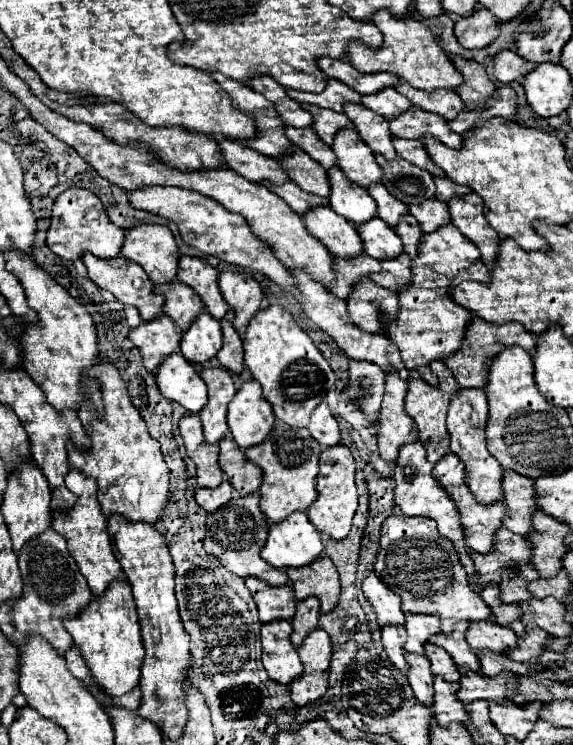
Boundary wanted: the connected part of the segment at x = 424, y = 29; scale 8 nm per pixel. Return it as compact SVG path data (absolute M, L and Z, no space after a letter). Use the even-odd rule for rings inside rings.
M388 10L376 12L376 16L372 16L372 22L376 22L380 32L384 34L384 44L382 48L372 50L360 42L352 42L348 46L348 60L352 66L356 66L362 72L372 72L372 74L392 72L400 80L408 82L412 88L428 90L428 92L438 90L438 88L456 90L458 86L462 86L464 82L462 74L454 68L450 56L442 50L440 38L436 38L424 22L418 22L410 16L396 20L388 14Z

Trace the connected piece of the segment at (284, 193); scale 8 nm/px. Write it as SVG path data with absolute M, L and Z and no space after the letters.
M262 182L266 184L266 188L270 188L274 194L278 194L296 214L304 216L306 210L312 210L316 206L328 206L328 198L320 198L320 196L312 196L308 192L304 192L302 188L298 188L294 182L286 182L280 186L272 186L270 182Z

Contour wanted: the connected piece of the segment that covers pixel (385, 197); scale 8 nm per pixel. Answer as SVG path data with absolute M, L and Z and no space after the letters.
M374 184L368 188L370 196L376 200L378 204L378 216L388 224L388 226L396 226L396 222L400 222L400 218L404 214L408 214L408 206L402 204L400 200L396 200L382 184Z

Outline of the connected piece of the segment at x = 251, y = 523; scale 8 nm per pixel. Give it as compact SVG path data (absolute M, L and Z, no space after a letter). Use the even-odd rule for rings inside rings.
M258 492L244 496L244 498L232 498L228 506L222 506L220 510L208 514L204 550L216 556L222 562L222 566L226 566L226 570L242 578L254 576L272 586L284 586L288 582L286 572L276 570L274 566L268 566L268 562L260 558L260 550L264 548L264 542L268 536L268 522L266 522L266 516L258 508L258 500L260 500Z

